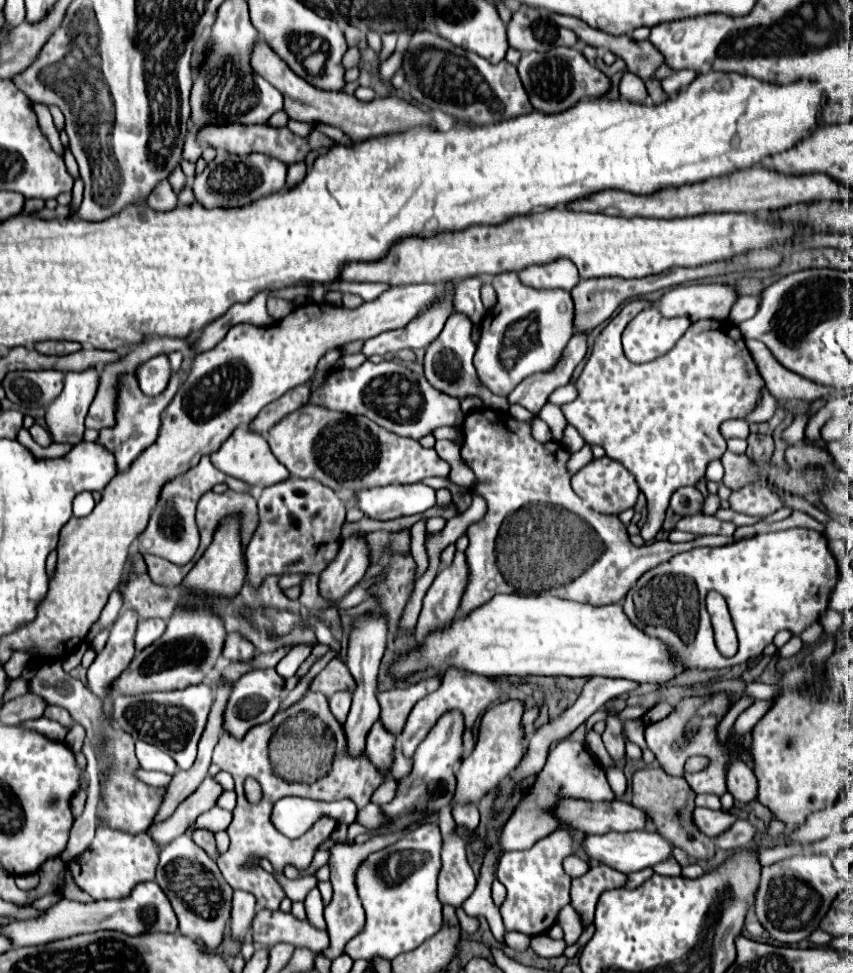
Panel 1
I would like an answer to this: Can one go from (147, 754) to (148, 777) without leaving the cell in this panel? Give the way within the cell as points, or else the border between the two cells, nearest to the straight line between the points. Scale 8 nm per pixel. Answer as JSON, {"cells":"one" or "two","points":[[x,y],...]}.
{"cells":"two","points":[[141,769],[147,771],[162,771],[166,772],[166,774],[170,774],[170,776],[173,776]]}

